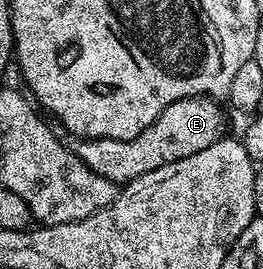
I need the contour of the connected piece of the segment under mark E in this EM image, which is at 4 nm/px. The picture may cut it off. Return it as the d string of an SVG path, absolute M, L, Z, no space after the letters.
M204 96L175 100L175 104L167 104L157 119L131 140L74 137L71 149L87 168L99 172L99 176L124 184L147 172L155 172L155 168L163 168L163 164L175 164L175 160L183 160L183 156L195 156L195 152L203 152L203 148L211 148L211 144L226 137L226 107L221 105L218 99Z

